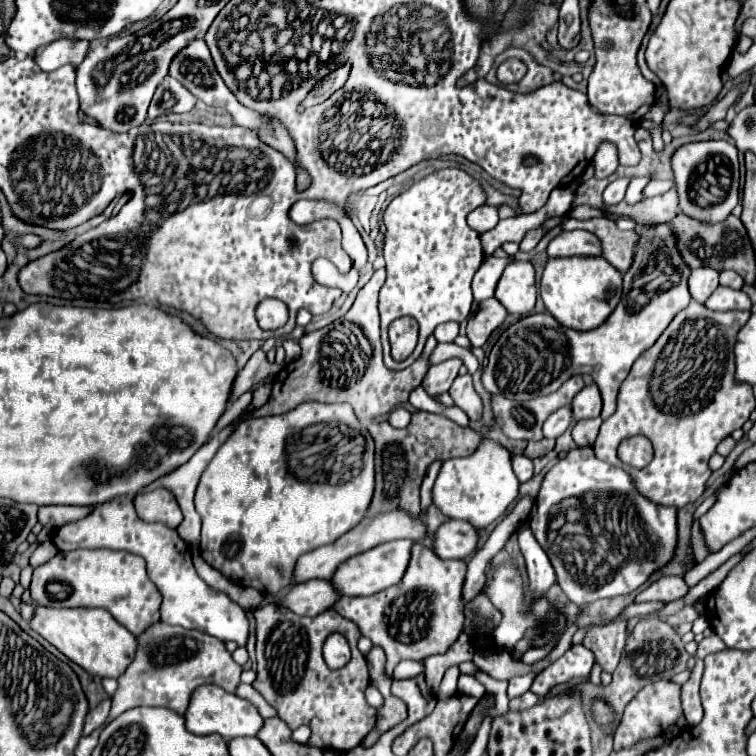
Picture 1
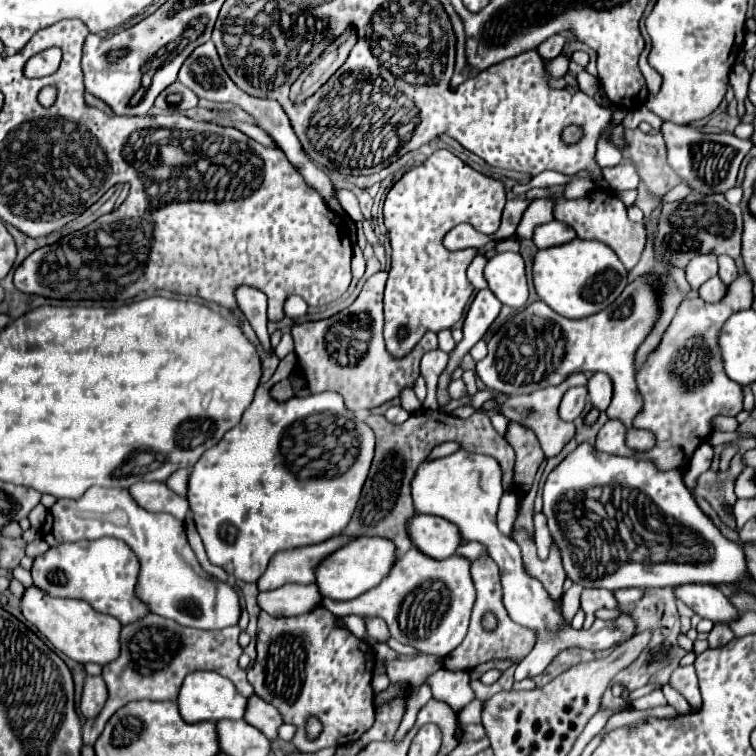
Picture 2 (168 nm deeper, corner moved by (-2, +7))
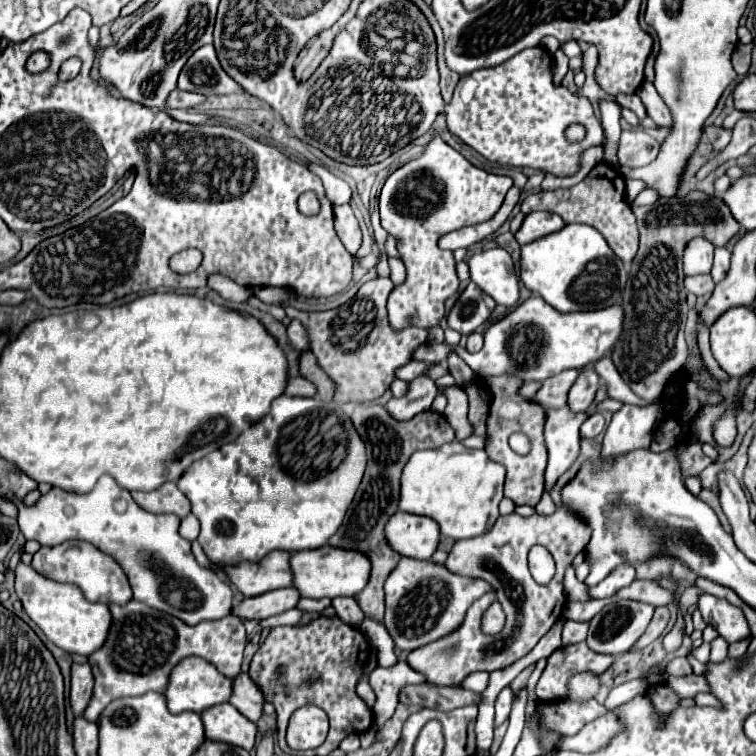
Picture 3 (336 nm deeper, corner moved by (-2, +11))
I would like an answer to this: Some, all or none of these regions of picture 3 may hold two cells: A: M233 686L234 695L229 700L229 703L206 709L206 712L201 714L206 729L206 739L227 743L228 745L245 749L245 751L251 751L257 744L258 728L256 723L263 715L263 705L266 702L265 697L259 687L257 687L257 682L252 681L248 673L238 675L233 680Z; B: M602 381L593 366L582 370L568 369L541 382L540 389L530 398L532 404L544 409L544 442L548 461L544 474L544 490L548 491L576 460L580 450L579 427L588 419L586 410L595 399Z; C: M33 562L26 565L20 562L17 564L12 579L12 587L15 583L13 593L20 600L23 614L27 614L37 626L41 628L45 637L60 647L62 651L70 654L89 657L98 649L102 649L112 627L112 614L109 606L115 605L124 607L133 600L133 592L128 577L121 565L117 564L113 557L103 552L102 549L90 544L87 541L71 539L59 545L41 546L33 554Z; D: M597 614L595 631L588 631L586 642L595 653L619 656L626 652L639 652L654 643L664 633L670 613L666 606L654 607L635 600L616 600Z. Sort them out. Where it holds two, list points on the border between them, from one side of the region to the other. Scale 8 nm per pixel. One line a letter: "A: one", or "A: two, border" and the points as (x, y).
A: two, border (228, 703), (242, 713), (255, 723)
B: two, border (580, 370), (567, 391), (566, 405), (573, 412), (585, 412)
C: two, border (29, 565), (52, 581), (74, 584), (92, 602), (102, 602), (108, 606)
D: two, border (655, 608), (646, 629), (632, 644), (630, 651)

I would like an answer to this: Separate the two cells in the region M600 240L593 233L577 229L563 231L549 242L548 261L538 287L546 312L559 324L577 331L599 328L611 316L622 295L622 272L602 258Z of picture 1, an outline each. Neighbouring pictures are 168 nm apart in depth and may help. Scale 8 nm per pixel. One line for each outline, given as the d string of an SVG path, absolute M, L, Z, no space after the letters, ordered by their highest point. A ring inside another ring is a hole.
M577 229L563 231L549 242L546 255L551 258L602 257L600 240L593 233Z
M548 257L538 287L546 312L559 324L577 331L599 328L611 316L622 295L622 272L602 257Z

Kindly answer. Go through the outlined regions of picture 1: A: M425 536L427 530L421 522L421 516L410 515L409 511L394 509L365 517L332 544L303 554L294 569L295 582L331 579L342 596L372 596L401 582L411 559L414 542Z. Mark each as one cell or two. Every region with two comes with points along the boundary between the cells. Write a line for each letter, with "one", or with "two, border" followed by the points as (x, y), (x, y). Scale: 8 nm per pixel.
A: two, border (414, 541), (398, 538), (374, 545), (347, 558), (336, 568), (331, 578)

